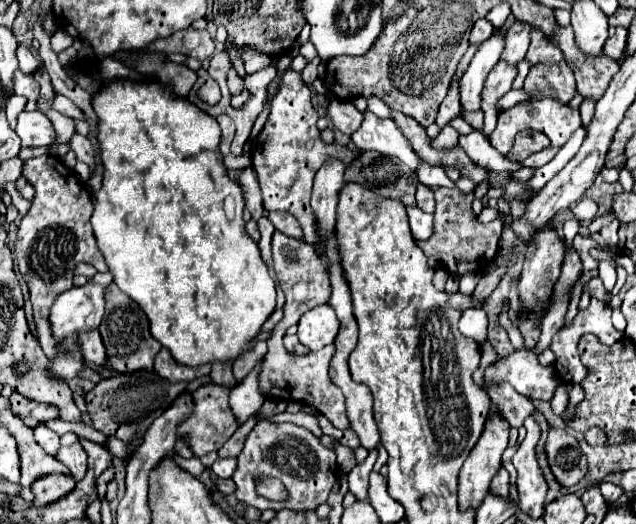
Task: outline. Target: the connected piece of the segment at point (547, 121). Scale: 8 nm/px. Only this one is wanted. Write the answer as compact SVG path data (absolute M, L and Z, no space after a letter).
M541 98L541 100L527 100L527 102L521 102L521 104L515 104L513 108L505 108L505 110L499 110L499 124L495 128L495 132L489 136L489 142L493 144L493 148L501 150L503 154L509 152L511 148L511 142L505 142L505 134L517 134L525 128L533 128L533 130L539 130L539 132L545 132L545 136L551 140L549 148L541 150L541 152L535 152L531 158L523 160L521 166L527 166L527 168L539 168L543 164L547 164L549 160L553 160L553 156L559 152L559 148L569 140L569 136L581 126L581 116L579 116L579 108L571 108L569 104L563 104L555 98Z

